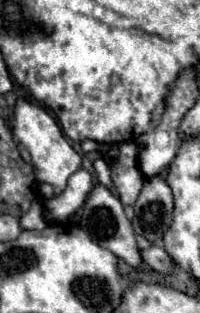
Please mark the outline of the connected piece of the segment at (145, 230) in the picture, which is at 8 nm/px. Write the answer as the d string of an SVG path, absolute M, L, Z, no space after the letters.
M162 175L150 177L134 203L134 231L150 243L160 241L172 225L172 211L174 197L166 179Z

